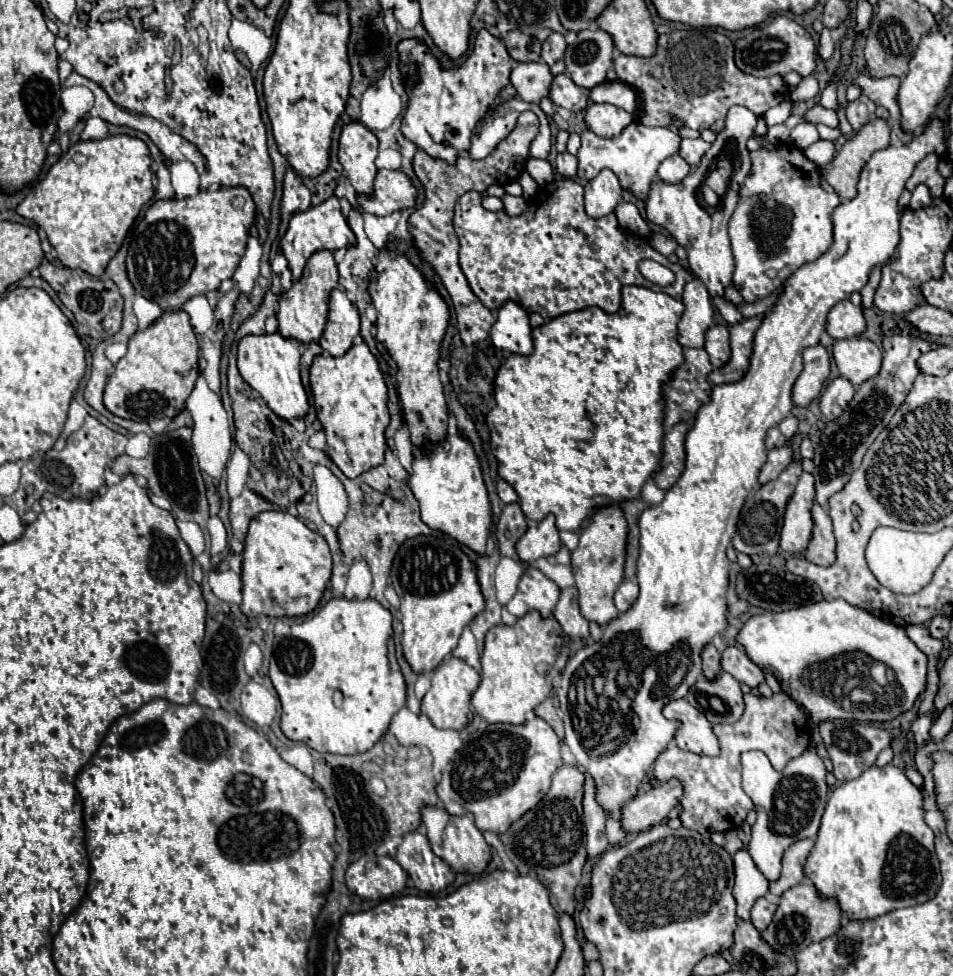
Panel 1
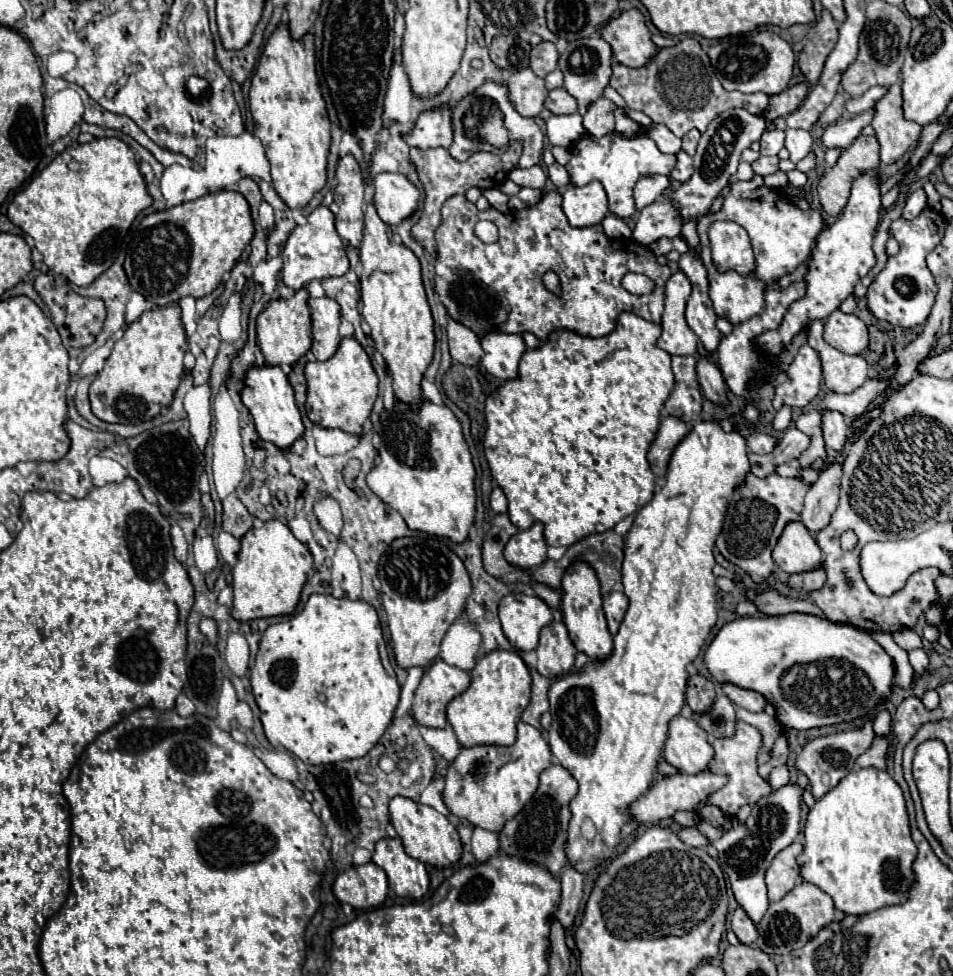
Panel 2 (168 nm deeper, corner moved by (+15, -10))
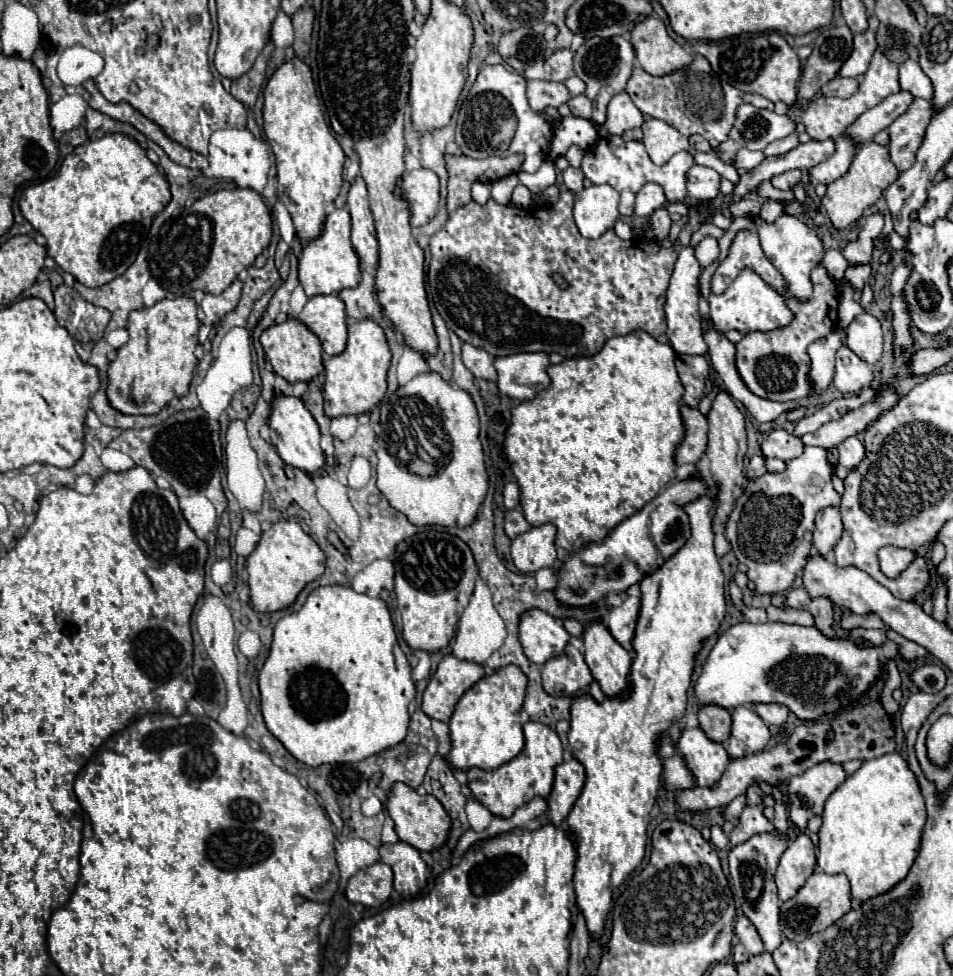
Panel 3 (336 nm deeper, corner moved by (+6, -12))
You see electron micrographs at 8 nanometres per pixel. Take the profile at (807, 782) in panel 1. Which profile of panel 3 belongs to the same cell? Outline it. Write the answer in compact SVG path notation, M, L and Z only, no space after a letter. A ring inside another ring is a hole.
M776 829L770 833L754 835L742 845L732 847L728 861L730 861L730 875L734 883L734 897L740 903L742 913L754 923L758 929L764 947L768 953L772 953L782 943L782 929L780 929L780 909L778 909L778 895L774 885L774 873L780 861L780 855L784 853L788 845L788 835L780 835Z

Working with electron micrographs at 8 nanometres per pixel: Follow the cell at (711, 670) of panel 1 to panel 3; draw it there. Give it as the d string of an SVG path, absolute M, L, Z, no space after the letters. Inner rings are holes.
M716 705L700 707L698 719L700 719L700 729L708 735L708 739L712 739L716 743L724 743L730 737L732 719L726 709L716 707Z

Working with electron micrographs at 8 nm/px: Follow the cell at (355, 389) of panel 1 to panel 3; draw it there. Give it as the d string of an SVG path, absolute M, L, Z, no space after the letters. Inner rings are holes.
M374 319L350 321L348 343L340 355L324 361L324 411L328 417L368 413L386 395L386 373L390 367L390 347L384 329Z

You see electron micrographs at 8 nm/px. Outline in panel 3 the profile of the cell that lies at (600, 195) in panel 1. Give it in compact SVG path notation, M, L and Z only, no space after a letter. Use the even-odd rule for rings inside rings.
M592 185L574 193L574 221L588 239L598 239L618 221L618 191L610 185Z

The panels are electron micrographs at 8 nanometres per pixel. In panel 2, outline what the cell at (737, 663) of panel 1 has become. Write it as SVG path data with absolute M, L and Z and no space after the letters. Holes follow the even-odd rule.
M719 685L721 691L739 707L747 709L747 711L763 711L763 705L765 705L765 697L761 697L761 693L757 691L751 691L751 689L741 689L737 685Z

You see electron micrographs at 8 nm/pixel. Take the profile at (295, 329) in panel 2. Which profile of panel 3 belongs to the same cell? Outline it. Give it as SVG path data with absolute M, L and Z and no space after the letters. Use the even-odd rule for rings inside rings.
M288 319L280 325L272 325L270 329L266 329L260 337L262 349L274 369L276 375L284 377L288 383L296 383L296 381L310 381L312 377L320 375L324 371L322 365L322 343L320 339L308 331L298 319Z

